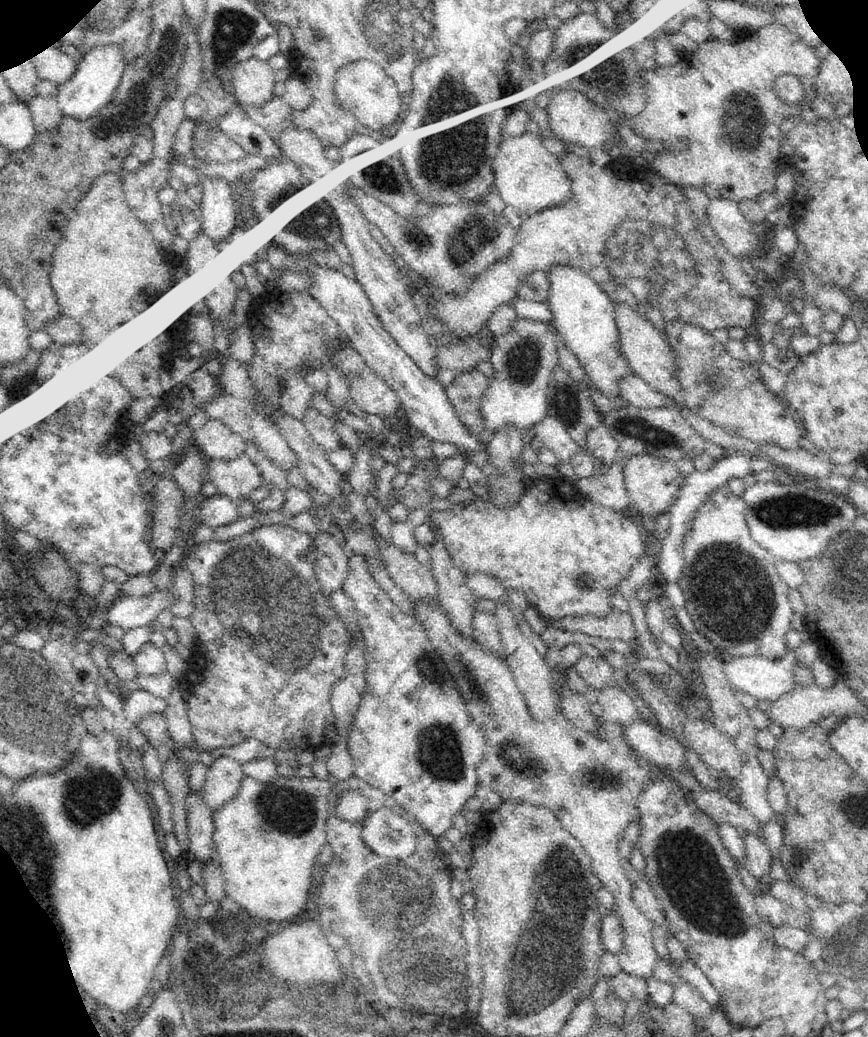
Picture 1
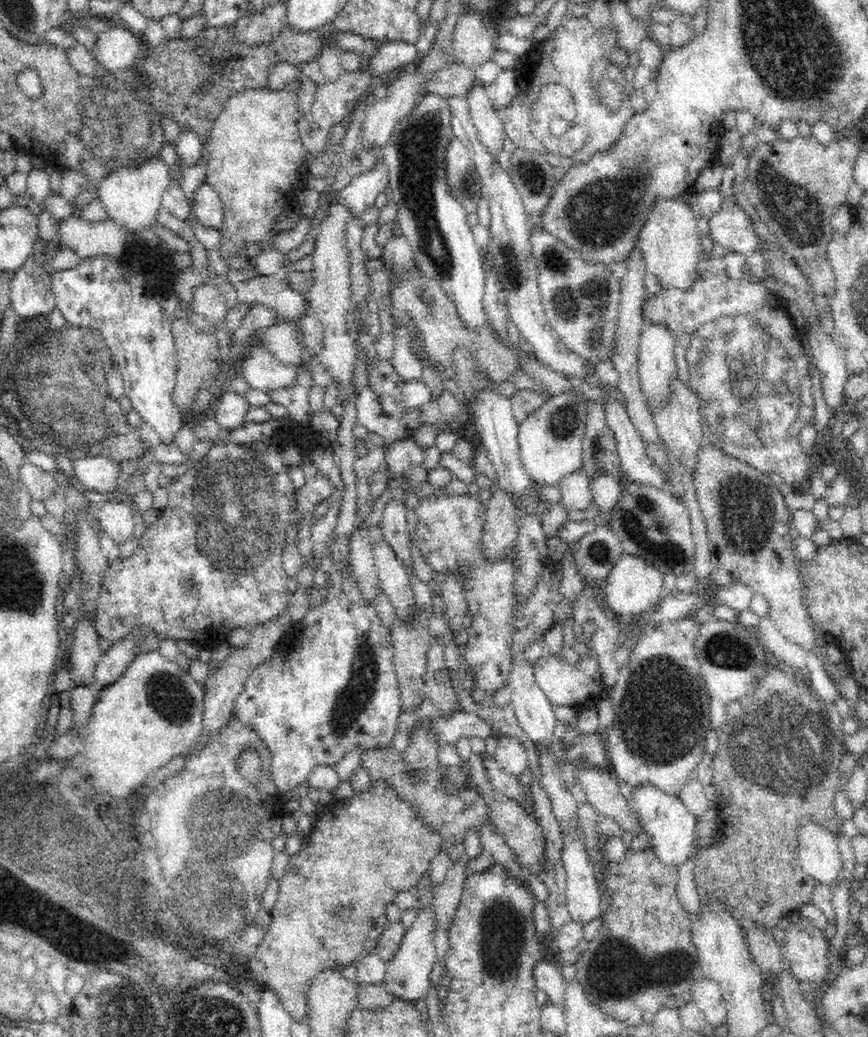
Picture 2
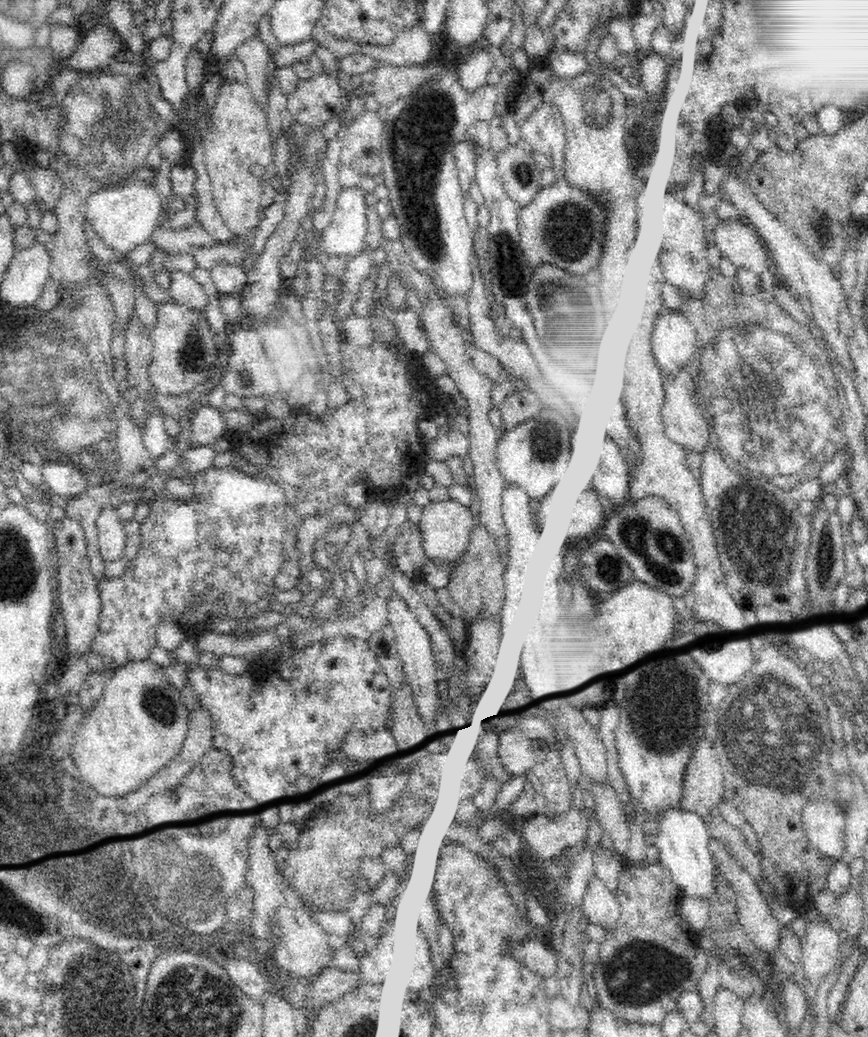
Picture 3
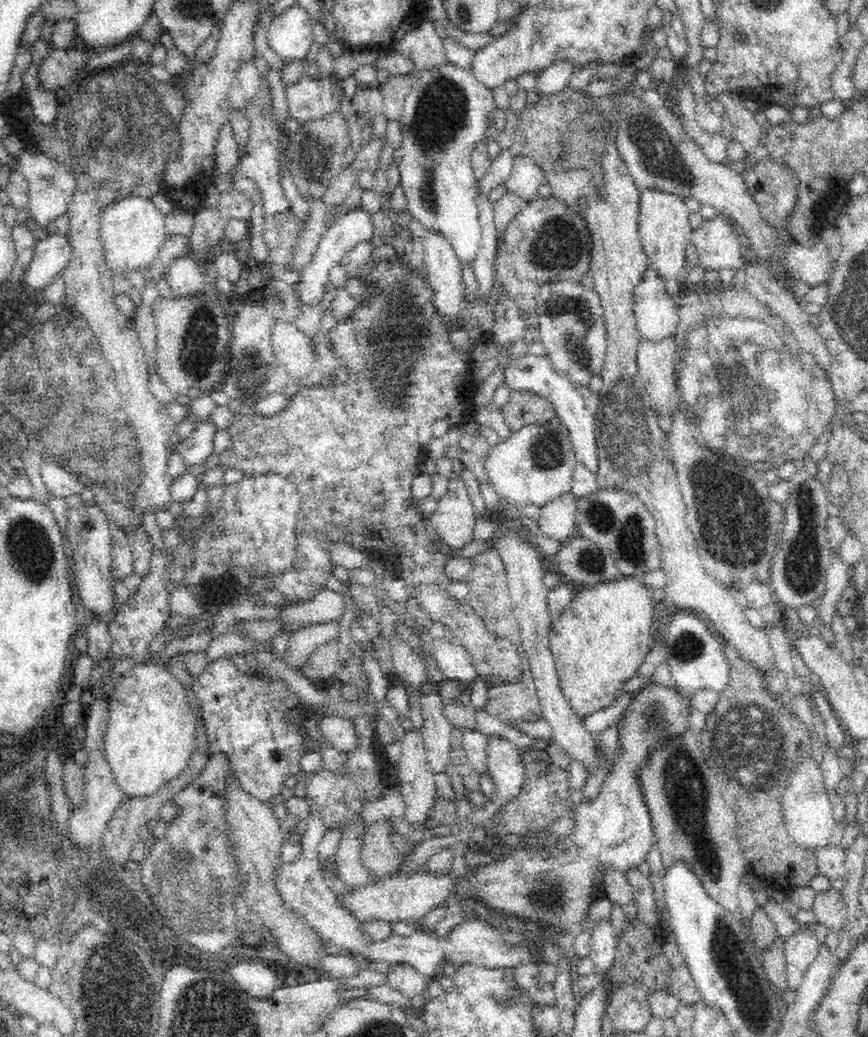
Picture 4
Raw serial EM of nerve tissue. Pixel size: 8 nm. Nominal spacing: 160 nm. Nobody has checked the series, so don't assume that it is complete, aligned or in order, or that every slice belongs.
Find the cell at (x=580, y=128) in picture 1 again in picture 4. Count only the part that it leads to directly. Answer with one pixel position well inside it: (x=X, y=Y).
(x=718, y=248)

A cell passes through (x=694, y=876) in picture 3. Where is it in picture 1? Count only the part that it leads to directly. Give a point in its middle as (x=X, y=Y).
(x=758, y=677)

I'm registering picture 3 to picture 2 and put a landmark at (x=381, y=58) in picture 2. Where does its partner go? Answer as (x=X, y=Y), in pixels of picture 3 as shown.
(x=372, y=57)

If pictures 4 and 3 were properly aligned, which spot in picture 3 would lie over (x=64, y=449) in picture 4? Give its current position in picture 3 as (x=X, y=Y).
(x=52, y=448)

